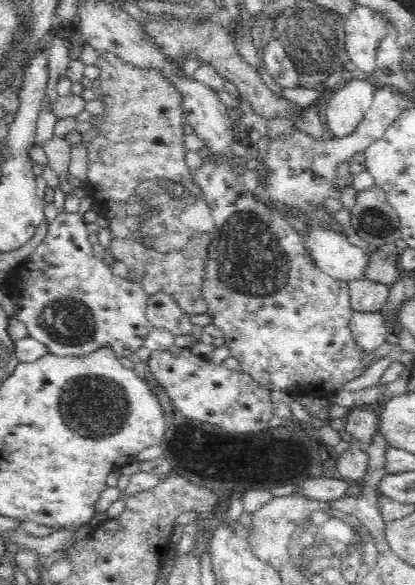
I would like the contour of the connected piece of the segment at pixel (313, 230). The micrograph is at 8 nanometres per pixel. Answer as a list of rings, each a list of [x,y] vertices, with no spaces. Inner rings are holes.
[[[311,223],[303,236],[316,266],[334,279],[349,283],[365,278],[368,250],[351,244],[344,233]]]

